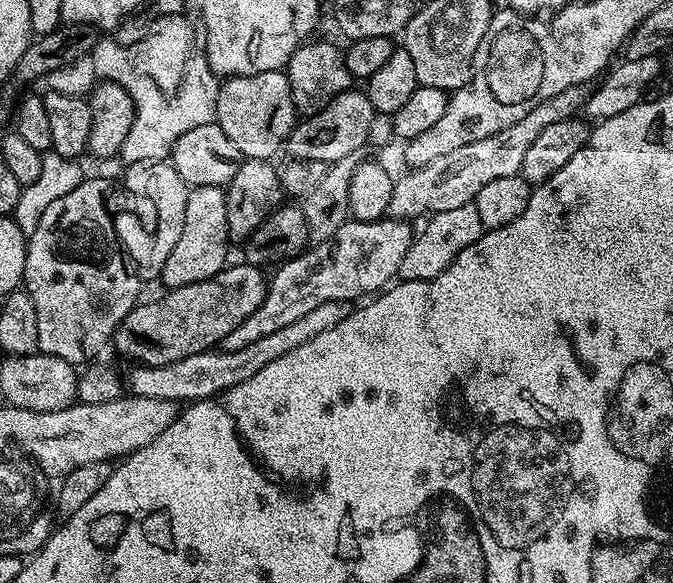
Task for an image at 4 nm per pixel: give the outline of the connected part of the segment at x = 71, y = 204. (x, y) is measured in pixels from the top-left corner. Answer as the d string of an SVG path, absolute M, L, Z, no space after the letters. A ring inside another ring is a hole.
M85 178L81 184L74 186L70 194L62 194L58 202L50 202L50 207L46 214L42 214L38 226L27 237L28 253L26 254L26 266L24 267L24 279L22 281L23 291L27 292L28 297L34 302L34 310L38 314L38 342L40 343L39 351L45 356L57 356L73 366L80 366L83 360L88 360L91 356L96 356L104 348L104 343L111 341L116 335L116 327L126 318L126 314L132 308L136 307L142 281L126 252L120 249L120 240L116 237L116 228L112 225L112 216L108 213L108 208L104 205L104 192L110 191L112 184L108 180L92 180Z

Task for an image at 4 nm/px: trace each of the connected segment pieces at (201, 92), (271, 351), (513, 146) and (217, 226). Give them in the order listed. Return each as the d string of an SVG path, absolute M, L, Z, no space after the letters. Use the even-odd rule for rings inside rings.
M104 36L99 39L103 49L100 52L90 52L93 59L94 70L99 79L108 82L114 82L127 92L134 104L134 120L131 128L120 147L118 156L122 158L123 165L130 165L134 162L144 161L165 161L172 153L174 142L186 134L189 130L194 130L197 126L204 126L215 121L217 110L217 90L220 82L216 74L206 69L202 72L202 78L194 78L192 68L184 72L184 88L180 88L180 96L172 96L172 100L164 100L148 80L124 80L124 72L120 72L119 67L124 68L121 62L121 50L123 45L120 42L112 40L114 38ZM148 84L148 88L144 88Z
M339 300L338 302L323 303L315 310L310 310L310 314L305 314L303 318L298 318L298 322L293 322L290 326L285 326L283 330L278 330L274 334L258 338L250 346L242 346L242 350L209 350L190 354L190 358L182 358L179 362L170 362L166 366L136 366L126 380L126 388L131 395L142 398L160 398L162 400L174 400L177 402L195 402L198 400L210 400L222 392L228 392L234 386L246 382L246 378L254 378L262 366L269 362L275 362L282 358L282 354L290 354L290 350L298 350L298 346L303 346L310 342L310 338L318 338L318 334L323 334L325 330L331 330L333 326L338 326L342 318L346 318L354 310L351 303Z
M573 86L562 90L562 94L554 94L554 98L546 98L526 118L518 118L514 126L506 126L506 130L498 130L498 134L490 134L490 138L478 138L478 142L470 142L466 146L458 146L443 158L434 158L434 162L426 162L421 168L408 168L401 176L395 177L388 216L394 220L415 221L415 216L427 217L433 212L455 210L458 206L466 206L475 201L478 190L494 182L494 178L510 178L521 175L520 167L524 162L526 150L534 142L534 138L546 126L554 122L572 118L586 103L586 92L583 87Z
M221 185L189 187L186 198L186 222L182 226L182 234L174 250L170 250L170 258L162 266L159 279L164 280L164 288L171 290L190 286L194 282L202 282L214 274L218 274L229 263L228 219L226 218L226 191Z

